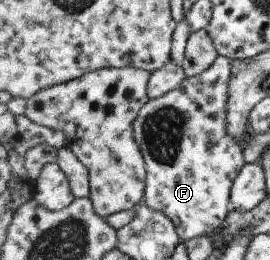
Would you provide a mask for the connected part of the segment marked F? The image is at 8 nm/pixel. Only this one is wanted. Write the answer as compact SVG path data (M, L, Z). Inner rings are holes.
M225 56L217 57L215 63L201 75L188 76L180 87L173 89L169 94L150 99L133 123L133 135L144 155L148 171L143 202L155 211L163 211L175 223L177 233L185 243L221 231L221 225L234 209L233 183L245 167L246 161L242 144L227 131L231 82L232 61Z

